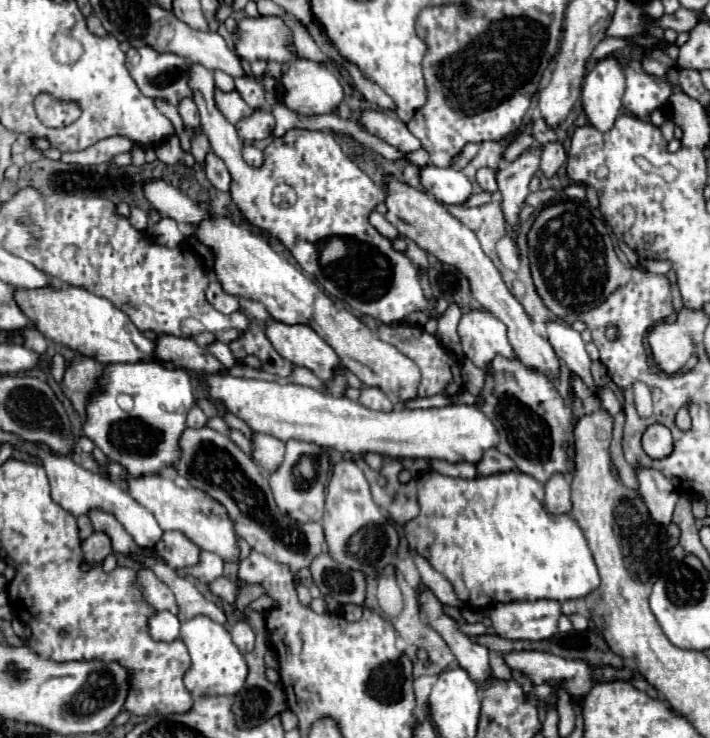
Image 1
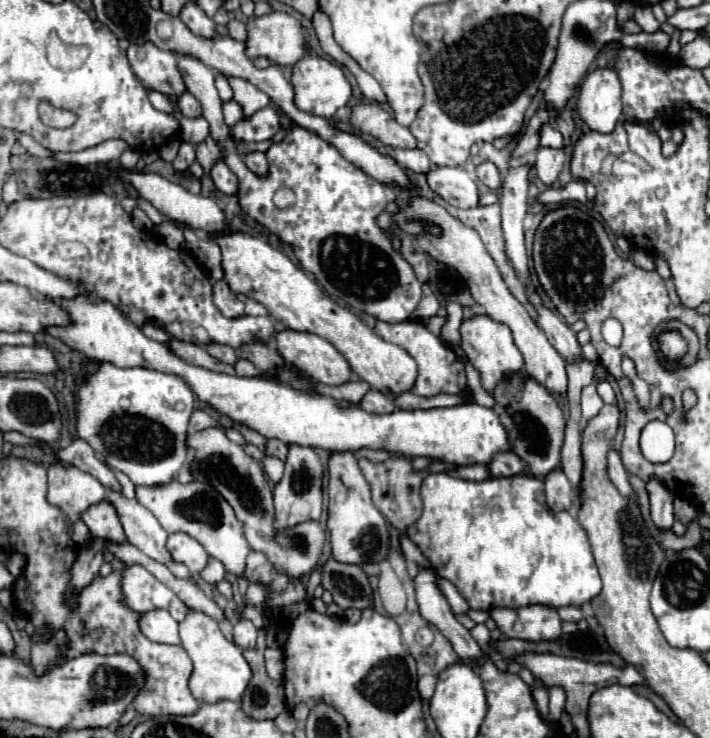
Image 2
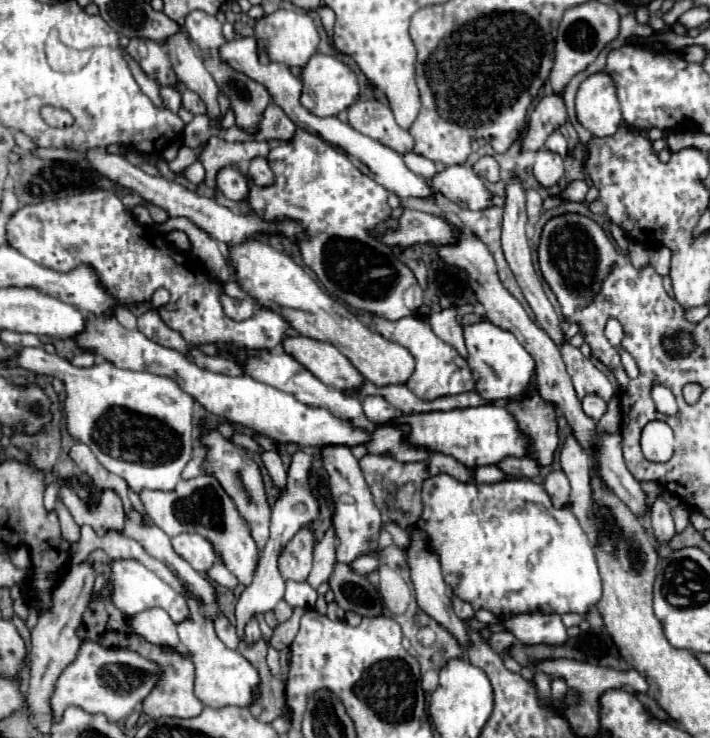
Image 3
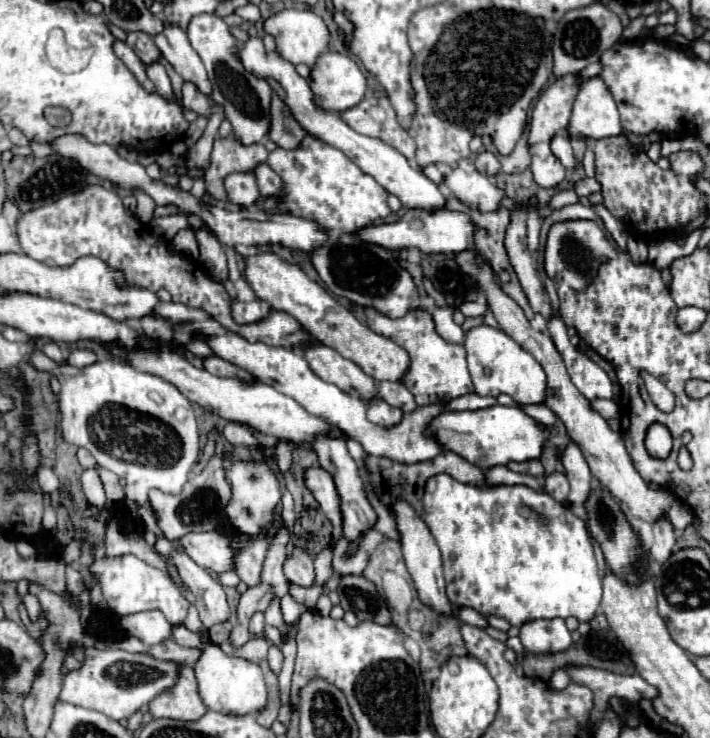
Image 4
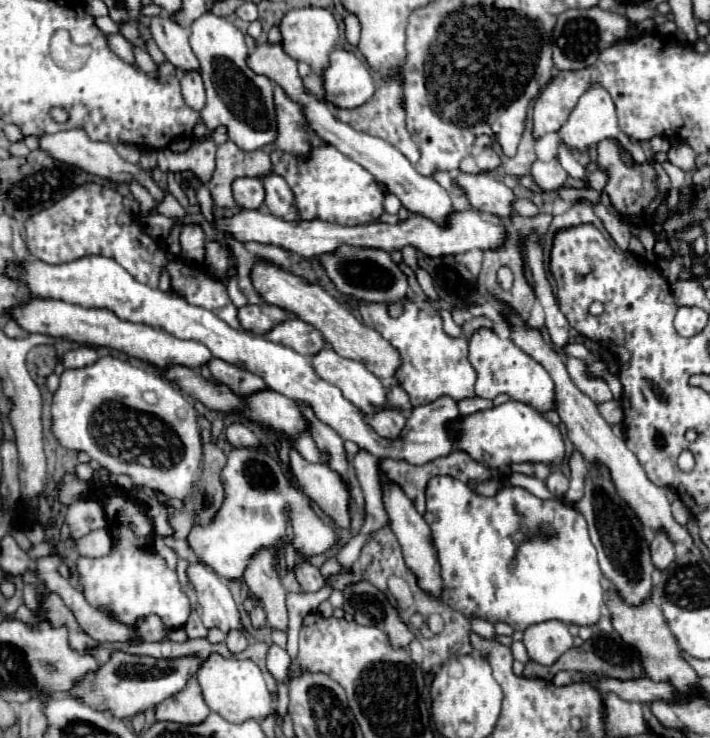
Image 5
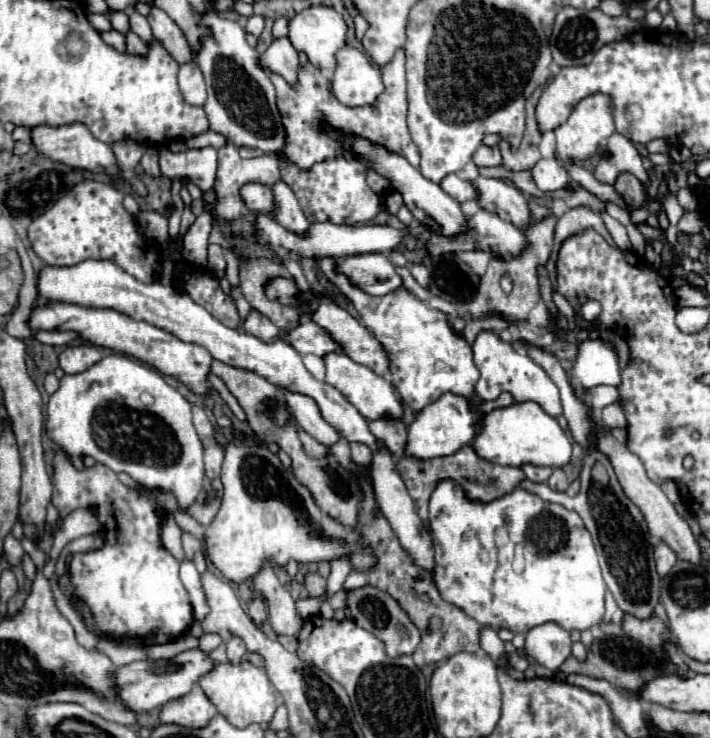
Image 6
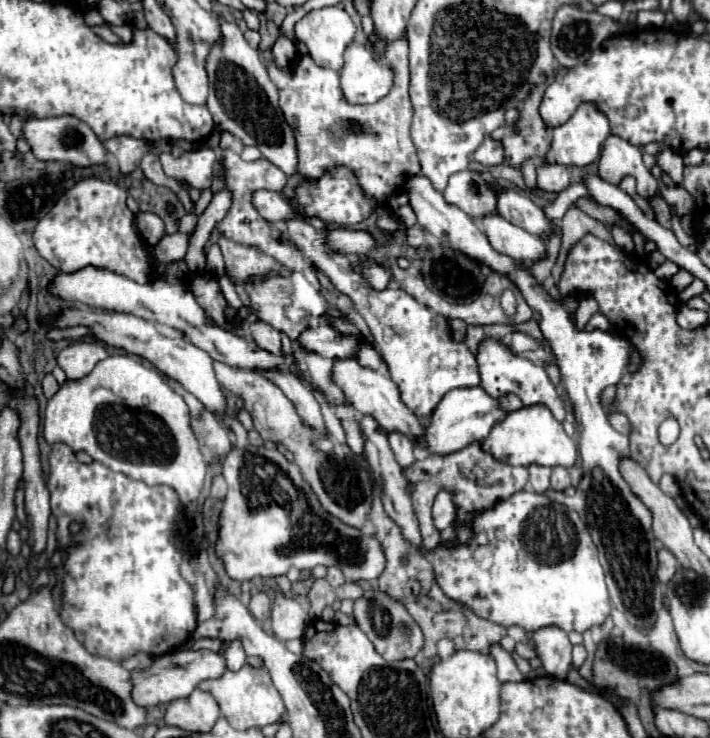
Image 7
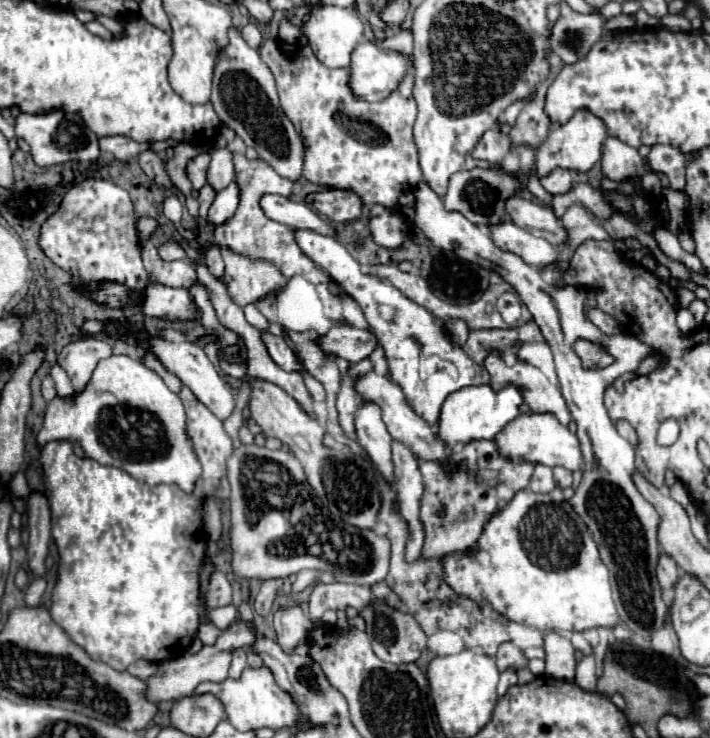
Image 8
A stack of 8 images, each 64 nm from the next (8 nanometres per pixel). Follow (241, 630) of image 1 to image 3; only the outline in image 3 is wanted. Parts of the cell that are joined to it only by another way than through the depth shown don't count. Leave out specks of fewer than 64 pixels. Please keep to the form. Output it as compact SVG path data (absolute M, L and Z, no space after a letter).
M252 618L252 620L244 626L244 638L242 638L242 642L254 644L254 642L258 642L260 638L262 638L262 632L260 632L260 628L258 628L258 622Z

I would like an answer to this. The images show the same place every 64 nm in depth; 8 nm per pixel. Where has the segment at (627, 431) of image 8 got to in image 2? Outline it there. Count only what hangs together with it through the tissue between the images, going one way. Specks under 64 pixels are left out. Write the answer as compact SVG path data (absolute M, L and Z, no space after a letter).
M590 384L588 388L584 388L580 404L582 404L582 416L584 416L586 420L594 418L594 416L600 412L600 408L604 406L604 402L600 400L600 396L598 396L598 392L596 392L596 386L594 386L594 384Z

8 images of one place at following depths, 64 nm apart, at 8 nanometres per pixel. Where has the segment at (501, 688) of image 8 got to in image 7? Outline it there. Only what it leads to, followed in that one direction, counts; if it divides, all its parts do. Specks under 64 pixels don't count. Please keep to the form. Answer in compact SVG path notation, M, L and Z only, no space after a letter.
M492 644L490 656L492 656L494 662L496 662L498 680L500 680L500 682L516 682L516 680L524 680L524 676L522 676L520 670L516 668L514 660L510 658L510 654L508 654L500 644Z

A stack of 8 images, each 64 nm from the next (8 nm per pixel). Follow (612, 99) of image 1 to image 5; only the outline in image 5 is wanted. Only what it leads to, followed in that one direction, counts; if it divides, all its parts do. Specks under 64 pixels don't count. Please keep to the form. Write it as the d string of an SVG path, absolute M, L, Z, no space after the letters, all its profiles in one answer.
M600 84L590 86L590 88L580 96L576 108L572 110L568 122L560 128L558 136L560 136L562 142L566 142L566 144L568 144L570 148L574 148L574 150L586 150L588 146L594 146L594 144L598 144L600 140L606 140L606 138L618 138L618 140L622 142L622 145L630 152L634 161L638 163L649 161L640 144L632 142L624 132L620 132L618 120L616 120L616 106L614 106L610 94L608 94Z

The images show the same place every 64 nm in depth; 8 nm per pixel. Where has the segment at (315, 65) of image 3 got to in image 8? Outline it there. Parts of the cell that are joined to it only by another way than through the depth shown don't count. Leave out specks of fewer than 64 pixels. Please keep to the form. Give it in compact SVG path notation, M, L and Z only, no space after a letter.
M360 42L356 46L356 52L352 52L352 64L348 66L348 74L350 74L348 86L352 88L352 94L356 98L378 102L378 100L384 100L398 86L398 82L404 78L406 70L410 68L412 68L410 56L402 56L398 52L384 52L374 42Z

